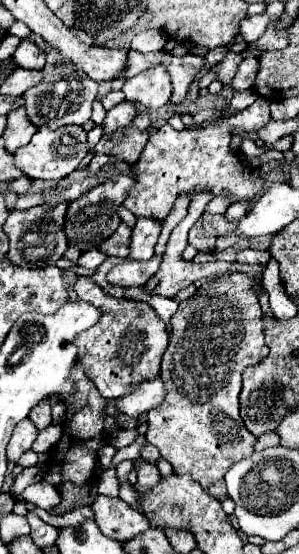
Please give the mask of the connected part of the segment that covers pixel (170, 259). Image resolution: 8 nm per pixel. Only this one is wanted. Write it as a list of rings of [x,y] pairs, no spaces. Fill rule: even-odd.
[[[200,193],[200,197],[194,197],[192,205],[188,207],[188,215],[174,227],[166,253],[162,257],[162,267],[152,277],[152,281],[146,283],[146,289],[150,295],[174,297],[180,289],[210,277],[208,265],[196,265],[180,257],[184,247],[188,245],[188,231],[198,221],[198,217],[204,213],[206,203],[208,203],[208,193]]]

